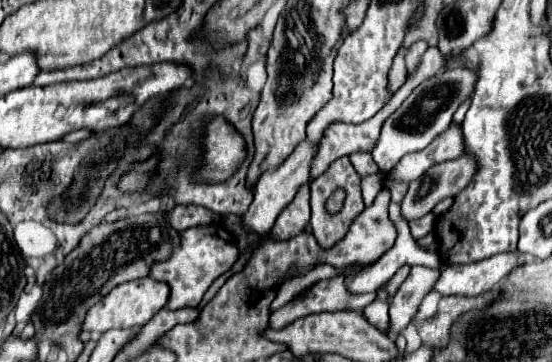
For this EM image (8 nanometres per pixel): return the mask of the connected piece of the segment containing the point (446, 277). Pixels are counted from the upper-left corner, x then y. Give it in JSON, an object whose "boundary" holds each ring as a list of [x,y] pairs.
{"boundary":[[[519,251],[499,253],[469,265],[451,265],[441,271],[435,289],[441,295],[479,295],[501,285],[519,267]]]}

